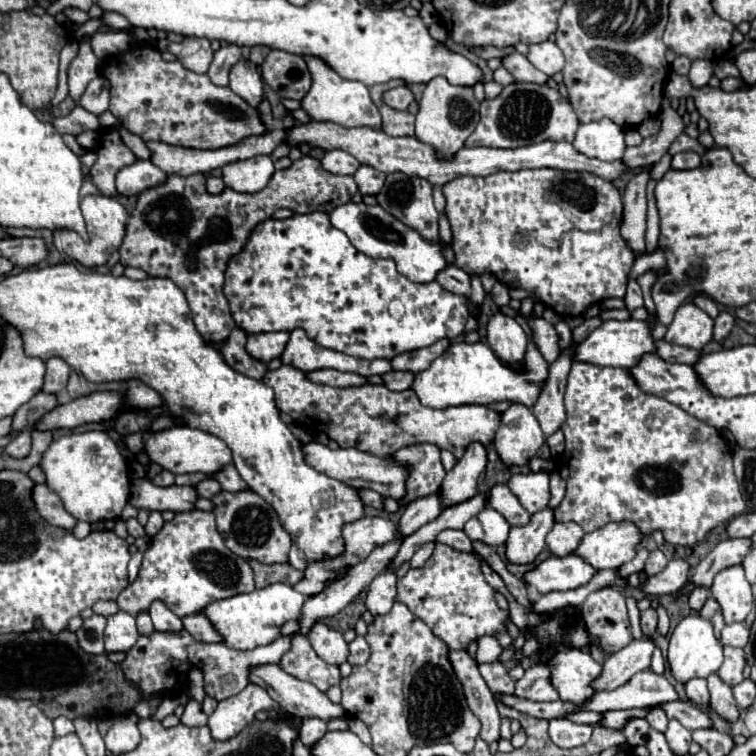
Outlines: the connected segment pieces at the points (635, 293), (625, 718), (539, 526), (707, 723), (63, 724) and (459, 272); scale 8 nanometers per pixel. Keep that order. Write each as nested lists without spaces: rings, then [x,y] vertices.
[[[631,279],[631,281],[627,283],[627,295],[623,297],[623,301],[625,301],[625,305],[627,305],[629,311],[633,311],[633,309],[637,309],[637,307],[643,307],[641,289],[639,289],[639,285],[637,285],[635,279]]]
[[[643,707],[643,709],[617,709],[617,711],[605,711],[601,715],[599,725],[601,727],[609,727],[609,729],[623,729],[631,719],[639,719],[639,717],[647,717],[647,713],[651,711],[651,707]]]
[[[545,507],[543,511],[537,511],[531,515],[531,521],[523,527],[511,527],[509,539],[507,539],[507,559],[517,565],[533,563],[535,557],[545,547],[545,535],[553,529],[555,517],[553,509]]]
[[[669,701],[669,703],[661,703],[659,707],[667,713],[667,719],[677,719],[679,723],[683,723],[683,725],[685,725],[687,729],[691,729],[691,731],[711,727],[711,719],[705,715],[705,711],[699,709],[699,707],[693,705],[693,703]]]
[[[57,717],[55,721],[55,735],[61,737],[61,735],[67,735],[67,733],[73,733],[75,727],[73,727],[73,721],[67,719],[67,717]]]
[[[447,265],[443,271],[439,271],[437,283],[441,283],[451,293],[461,293],[465,297],[469,297],[469,293],[471,293],[471,277],[457,265]]]

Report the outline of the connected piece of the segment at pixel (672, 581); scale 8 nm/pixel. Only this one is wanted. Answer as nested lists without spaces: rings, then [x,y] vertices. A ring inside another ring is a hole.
[[[671,559],[669,565],[661,573],[647,577],[645,583],[641,583],[639,587],[641,587],[641,591],[645,595],[651,595],[651,597],[673,595],[689,579],[687,573],[689,573],[689,563],[687,561],[683,561],[683,559]]]

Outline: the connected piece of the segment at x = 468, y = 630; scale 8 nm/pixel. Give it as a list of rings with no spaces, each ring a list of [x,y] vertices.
[[[435,543],[433,555],[421,569],[409,569],[409,573],[397,581],[395,599],[405,603],[415,617],[429,625],[429,629],[443,639],[449,649],[467,649],[471,641],[477,641],[483,635],[507,631],[505,623],[509,611],[497,605],[495,589],[483,581],[481,565],[475,555],[459,553],[443,543]]]

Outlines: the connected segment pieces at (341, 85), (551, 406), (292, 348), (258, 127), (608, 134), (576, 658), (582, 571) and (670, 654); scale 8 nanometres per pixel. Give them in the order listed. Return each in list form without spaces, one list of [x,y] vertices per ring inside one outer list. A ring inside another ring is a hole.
[[[305,57],[309,65],[309,73],[313,77],[313,89],[305,95],[301,101],[303,109],[309,113],[311,119],[315,121],[331,121],[341,127],[371,127],[371,129],[381,129],[381,113],[375,107],[375,103],[369,97],[369,87],[365,87],[359,81],[349,81],[339,77],[329,65],[325,65],[317,57]]]
[[[565,351],[559,355],[555,363],[549,365],[549,377],[541,387],[537,403],[533,405],[533,415],[537,417],[545,437],[553,435],[565,421],[563,395],[565,395],[565,385],[567,385],[571,363],[573,363],[571,351]]]
[[[303,329],[291,331],[289,343],[281,355],[281,361],[285,365],[291,365],[291,359],[293,359],[293,367],[301,369],[303,373],[309,373],[315,369],[337,369],[337,371],[349,371],[349,373],[369,377],[369,375],[383,375],[383,373],[391,371],[391,363],[387,359],[367,361],[367,359],[351,357],[351,355],[339,353],[339,351],[321,347],[321,345],[309,341],[309,337]]]
[[[137,45],[129,53],[123,53],[111,59],[111,63],[105,63],[101,73],[109,77],[109,83],[113,83],[109,111],[117,117],[121,127],[139,135],[143,141],[163,141],[167,145],[181,145],[191,149],[219,149],[221,145],[233,145],[233,141],[249,137],[249,133],[265,133],[267,129],[261,123],[259,111],[245,103],[229,87],[213,85],[207,75],[197,75],[185,69],[179,61],[163,61],[161,53],[153,47]]]
[[[609,119],[583,123],[577,129],[573,147],[587,157],[601,161],[617,161],[625,153],[625,129]]]
[[[567,649],[543,663],[553,669],[553,687],[559,691],[561,701],[583,705],[597,693],[591,683],[601,675],[603,667],[587,649]]]
[[[577,555],[569,557],[549,557],[541,561],[535,569],[523,575],[527,587],[535,587],[541,595],[551,591],[569,591],[585,585],[597,571]]]
[[[689,615],[681,619],[681,623],[675,627],[671,639],[669,639],[669,651],[667,651],[667,663],[671,669],[671,675],[679,683],[687,683],[695,677],[709,677],[711,673],[717,673],[723,661],[723,647],[715,639],[713,623],[705,621],[699,615]]]

